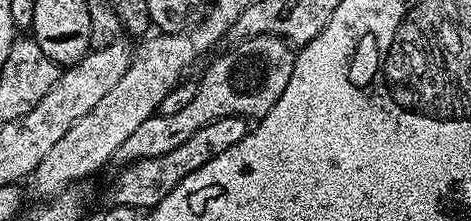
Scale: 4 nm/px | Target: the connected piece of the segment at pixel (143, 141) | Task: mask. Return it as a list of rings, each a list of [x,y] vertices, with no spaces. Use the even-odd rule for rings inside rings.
[[[249,36],[236,42],[229,52],[224,52],[204,72],[204,77],[196,84],[196,93],[178,114],[157,114],[146,118],[122,146],[118,146],[115,159],[120,162],[145,160],[170,150],[178,150],[182,142],[190,138],[202,126],[209,124],[217,116],[243,116],[259,118],[264,116],[282,98],[286,82],[294,70],[296,52],[293,45],[282,36]]]

